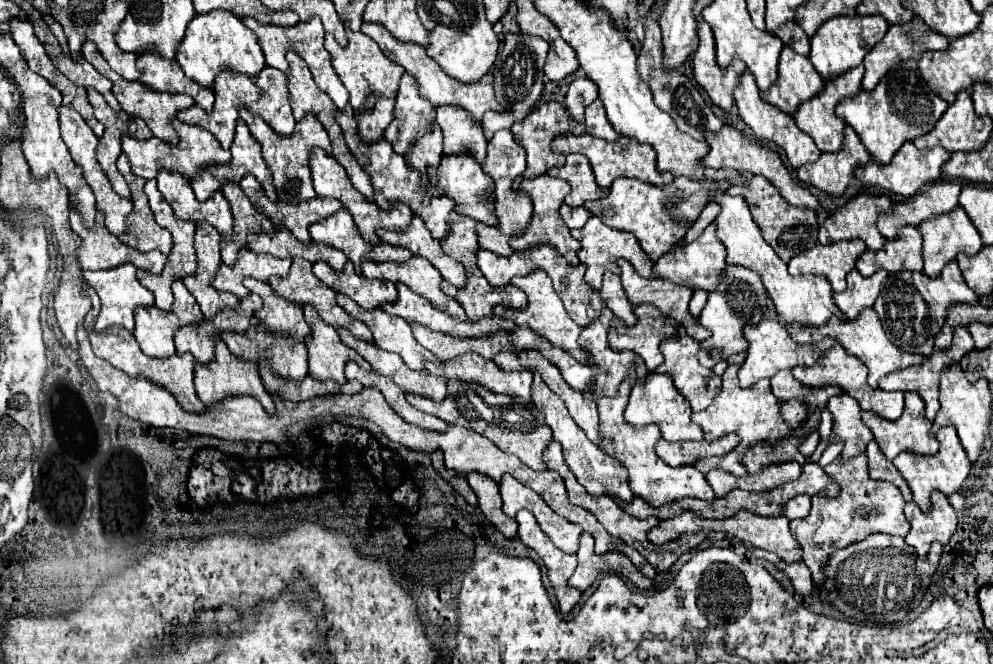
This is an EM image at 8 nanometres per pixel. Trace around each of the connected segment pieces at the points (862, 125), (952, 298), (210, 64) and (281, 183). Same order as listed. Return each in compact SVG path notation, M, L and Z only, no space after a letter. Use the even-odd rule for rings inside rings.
M909 58L893 66L893 70L889 70L889 74L885 74L885 78L881 78L881 82L871 92L865 92L861 88L855 96L841 100L835 112L839 118L845 120L845 124L853 126L871 158L887 164L903 146L903 142L931 132L947 106L949 104L943 98L929 90L927 82L921 78L917 62Z
M953 260L945 266L945 270L941 270L941 274L937 278L929 278L923 272L907 272L907 270L889 274L873 308L881 318L887 338L897 348L909 350L911 354L929 356L933 352L935 334L941 330L941 326L945 322L947 308L951 304L959 304L959 302L977 304L977 294L973 290L969 290L969 286L965 284L965 280L959 272L957 260Z
M211 10L209 14L195 14L193 22L189 22L187 26L187 34L181 40L181 46L177 48L177 62L187 78L209 88L213 88L215 76L221 70L233 70L255 76L265 66L265 58L255 34L227 10Z
M239 106L239 116L247 122L251 134L261 142L263 146L263 158L267 162L267 166L273 172L273 184L277 188L277 196L283 202L299 202L299 200L309 200L315 198L315 190L313 190L313 182L311 182L311 170L309 170L309 152L313 148L323 148L327 154L331 154L331 142L329 136L325 134L325 128L321 126L321 122L317 122L317 118L313 118L313 114L307 114L305 118L301 118L295 124L295 130L291 136L279 136L273 132L273 128L269 128L259 116L253 116L251 110L247 110L245 106Z

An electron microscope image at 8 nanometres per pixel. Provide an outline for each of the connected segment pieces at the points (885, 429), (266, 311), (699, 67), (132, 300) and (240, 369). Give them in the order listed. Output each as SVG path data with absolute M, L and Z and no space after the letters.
M905 392L905 408L903 408L903 414L901 414L901 418L897 418L893 422L887 422L885 418L879 418L873 412L863 412L861 418L873 430L875 440L879 442L883 454L889 460L893 460L899 452L905 452L905 450L909 450L913 454L921 454L921 456L929 456L929 454L935 454L939 450L939 442L929 432L931 430L931 422L925 418L925 402L915 392Z
M245 278L243 284L261 296L263 308L257 312L257 318L265 322L269 330L283 332L285 336L293 336L297 340L303 340L309 334L309 326L303 318L303 308L297 306L297 302L289 302L287 298L273 294L273 288L267 282Z
M697 20L697 36L699 48L693 54L693 76L715 106L731 110L733 88L739 82L739 74L745 70L745 62L733 62L733 66L721 70L715 58L715 38L711 26L705 20Z
M121 264L117 268L111 268L111 270L101 270L101 272L89 272L85 270L85 280L89 282L89 286L97 292L97 296L101 298L101 312L97 316L97 322L95 322L95 330L101 332L105 330L107 326L123 326L127 328L129 332L133 332L133 310L137 306L151 306L155 302L153 298L153 292L147 290L145 286L141 286L141 282L135 278L135 272L137 268L133 264Z
M217 338L215 360L211 362L211 366L201 366L201 362L195 362L195 390L205 406L221 402L227 396L253 396L263 404L263 408L269 414L275 414L273 398L267 394L257 366L253 366L253 362L245 362L243 358L233 358L233 354L229 354L229 348L221 338Z

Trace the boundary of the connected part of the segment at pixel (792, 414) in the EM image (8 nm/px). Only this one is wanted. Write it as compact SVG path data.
M797 400L783 402L781 412L783 412L783 416L785 416L785 420L787 420L787 424L791 428L797 428L805 420L805 416L807 416L805 414L805 402L797 402Z

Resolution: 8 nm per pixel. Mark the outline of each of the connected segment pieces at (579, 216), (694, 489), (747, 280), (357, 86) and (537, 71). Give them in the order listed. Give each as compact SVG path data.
M563 204L561 206L561 218L565 220L565 224L569 226L569 228L583 228L585 226L585 222L593 216L589 210L585 210L583 206L581 208L571 208L571 206L567 206L567 204Z
M635 366L629 370L627 378L621 382L619 392L615 398L597 398L597 406L599 406L599 418L601 418L601 442L599 448L617 458L627 470L629 470L629 486L633 490L635 496L641 496L645 502L649 502L651 506L661 506L667 502L675 502L679 498L691 496L691 498L699 498L699 500L715 500L715 494L709 486L709 482L705 480L705 476L695 470L693 466L679 466L679 468L671 468L667 466L661 458L657 458L653 446L659 442L661 434L657 430L657 426L629 426L629 422L625 422L623 418L623 410L627 406L627 398L629 398L629 388L635 382Z
M729 266L721 276L721 284L715 292L709 294L709 300L699 316L699 322L711 330L711 338L701 342L701 350L697 352L699 362L705 368L713 368L717 362L727 360L731 354L739 354L748 349L749 342L743 336L743 326L757 324L763 318L767 302L767 292L759 280L759 276L743 266Z
M347 28L347 38L349 38L349 44L343 48L343 46L337 44L333 34L325 34L325 48L333 58L333 68L339 76L339 80L343 82L343 86L347 88L349 102L353 104L355 110L359 110L363 106L363 102L367 100L369 94L375 94L375 98L377 98L375 108L369 112L367 120L363 120L363 114L357 116L357 124L359 124L359 136L361 136L363 142L377 142L383 136L389 122L393 120L393 106L395 106L395 98L397 98L397 86L399 86L399 80L405 74L405 70L401 66L397 66L395 62L391 62L381 52L377 42L369 36L365 36L363 32L351 32Z
M505 34L501 60L497 60L495 66L493 66L495 98L497 98L497 102L501 106L505 106L505 112L503 114L489 112L481 120L481 126L485 130L487 140L493 138L493 132L497 132L501 128L511 128L515 122L521 122L531 112L531 108L535 106L535 102L539 100L539 96L543 92L543 84L545 84L543 66L545 66L547 50L549 50L549 44L545 40L541 40L541 38L537 38L537 36Z

